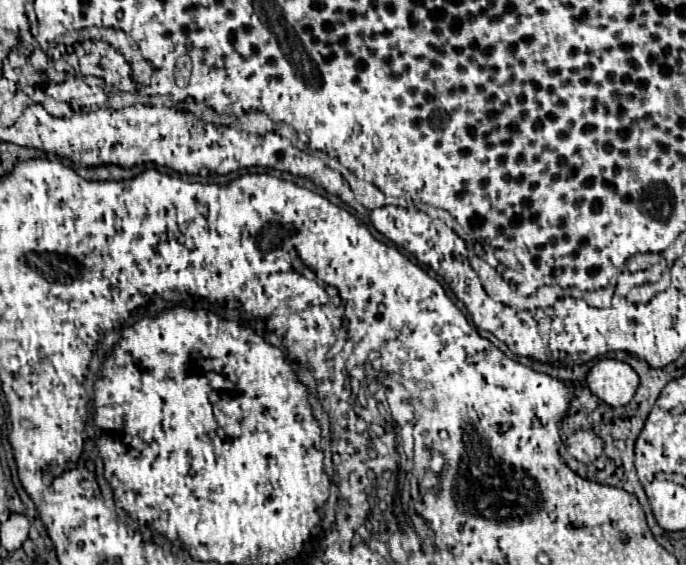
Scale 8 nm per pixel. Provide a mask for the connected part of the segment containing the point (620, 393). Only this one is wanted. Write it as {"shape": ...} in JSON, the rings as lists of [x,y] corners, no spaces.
{"shape":[[[600,360],[586,380],[590,390],[614,408],[628,404],[638,388],[638,374],[618,360]]]}

